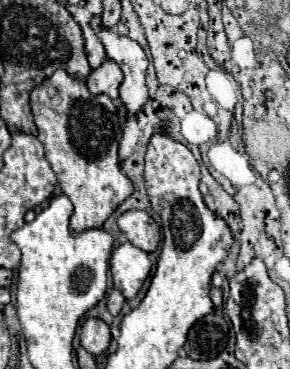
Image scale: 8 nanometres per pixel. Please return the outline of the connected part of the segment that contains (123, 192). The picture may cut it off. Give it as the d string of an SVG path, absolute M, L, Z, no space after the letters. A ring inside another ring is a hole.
M57 70L31 92L31 108L45 156L57 174L63 194L69 196L75 206L69 224L71 232L101 228L115 208L133 194L133 182L119 164L117 106L109 96L93 96L85 82L69 76L65 70Z

